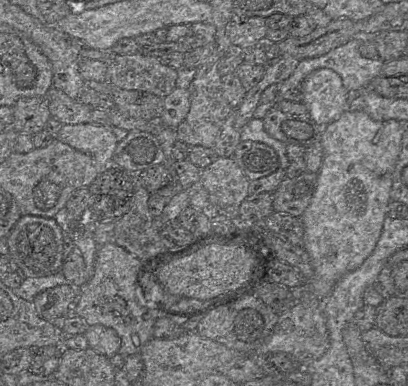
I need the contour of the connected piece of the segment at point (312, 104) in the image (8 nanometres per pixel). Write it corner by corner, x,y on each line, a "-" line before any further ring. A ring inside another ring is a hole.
322,68
310,73
300,91
307,114
319,127
334,122
348,110
349,92
340,75
332,69

